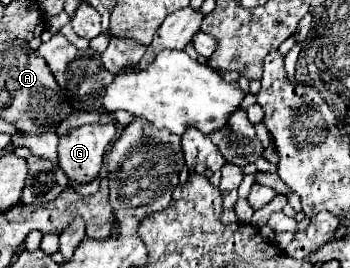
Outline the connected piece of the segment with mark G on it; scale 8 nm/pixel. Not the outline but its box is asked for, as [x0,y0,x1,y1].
[59,125,115,183]

